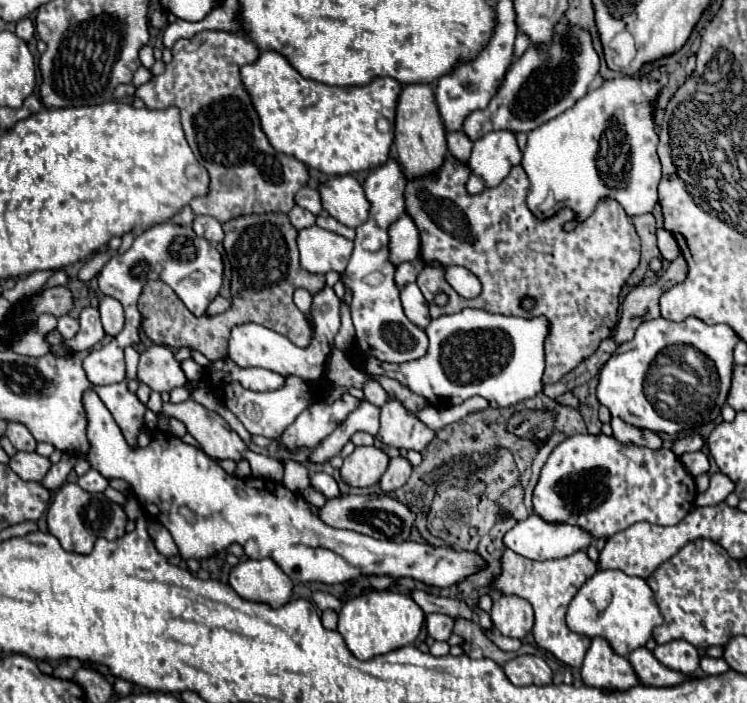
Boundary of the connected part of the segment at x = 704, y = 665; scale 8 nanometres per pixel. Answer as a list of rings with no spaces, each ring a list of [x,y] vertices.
[[[704,656],[702,660],[700,660],[700,670],[704,672],[704,674],[724,674],[726,670],[728,670],[730,666],[726,664],[726,660],[724,658],[710,658],[710,656]]]

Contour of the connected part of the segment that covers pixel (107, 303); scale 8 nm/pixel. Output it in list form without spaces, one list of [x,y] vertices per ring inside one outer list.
[[[104,296],[100,302],[100,314],[102,314],[102,324],[104,324],[104,332],[110,336],[116,336],[122,326],[124,326],[124,312],[122,312],[122,304],[110,296]]]

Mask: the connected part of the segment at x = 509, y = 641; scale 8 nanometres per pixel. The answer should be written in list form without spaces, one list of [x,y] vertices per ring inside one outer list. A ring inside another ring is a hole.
[[[486,632],[486,636],[500,648],[500,650],[506,650],[506,652],[510,652],[510,650],[518,650],[520,648],[520,640],[516,640],[516,638],[508,638],[508,636],[502,636],[500,632]]]

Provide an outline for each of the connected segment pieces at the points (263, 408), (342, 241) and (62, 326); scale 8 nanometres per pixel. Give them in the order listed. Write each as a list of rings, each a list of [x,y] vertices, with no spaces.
[[[296,376],[286,378],[286,386],[274,392],[254,392],[254,390],[246,390],[242,384],[238,382],[230,382],[224,388],[224,404],[228,406],[228,410],[232,414],[238,416],[238,420],[246,426],[246,430],[250,434],[260,434],[266,438],[276,440],[286,426],[290,426],[296,416],[306,410],[310,404],[314,402],[314,392],[310,390],[310,386]]]
[[[320,226],[300,230],[298,248],[300,248],[300,264],[310,274],[326,274],[330,270],[342,274],[352,254],[350,240],[334,232],[328,232]]]
[[[60,316],[60,318],[58,318],[58,330],[60,330],[60,334],[64,336],[64,340],[68,340],[68,338],[72,338],[72,336],[76,334],[76,330],[78,330],[78,320],[74,320],[74,318],[70,318],[70,316]]]

